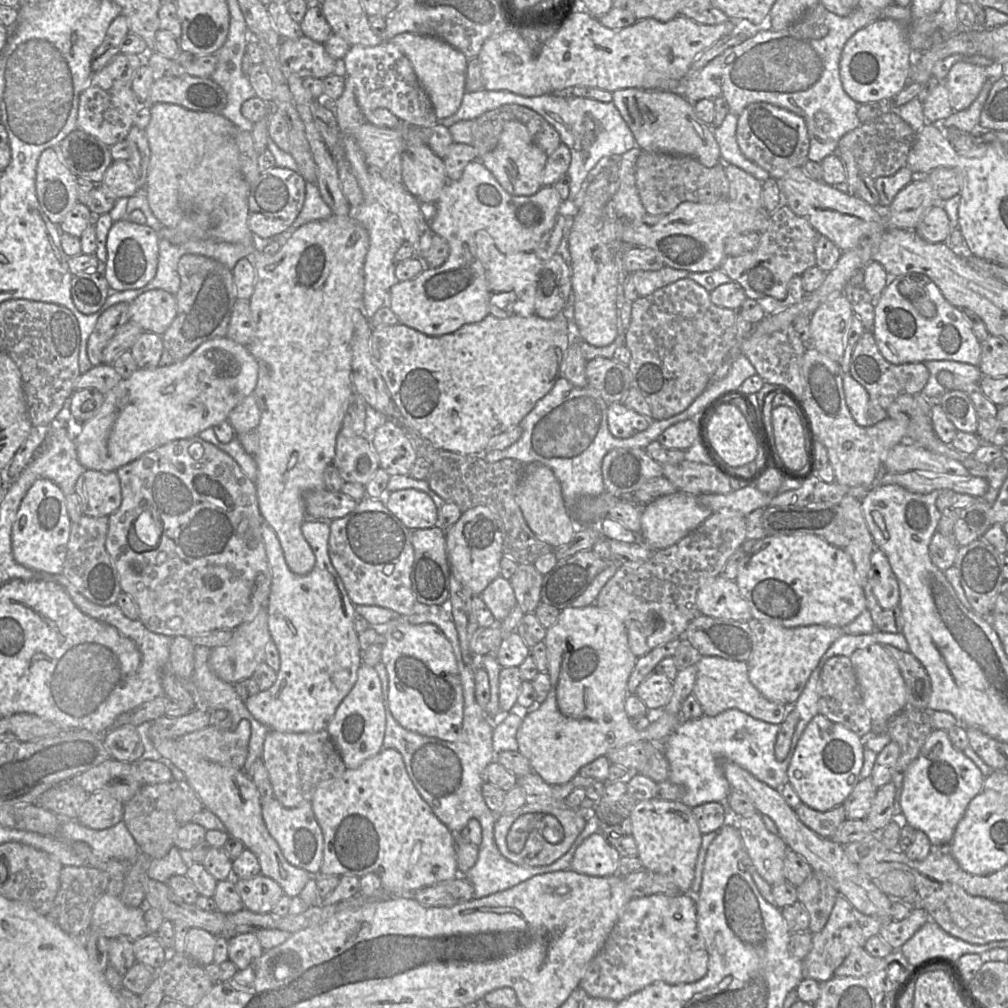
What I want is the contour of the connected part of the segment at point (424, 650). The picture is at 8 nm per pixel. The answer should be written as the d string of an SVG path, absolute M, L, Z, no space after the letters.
M399 616L380 625L371 625L386 638L381 663L388 672L388 707L405 729L448 742L458 740L463 725L464 697L452 645L433 624L414 625Z

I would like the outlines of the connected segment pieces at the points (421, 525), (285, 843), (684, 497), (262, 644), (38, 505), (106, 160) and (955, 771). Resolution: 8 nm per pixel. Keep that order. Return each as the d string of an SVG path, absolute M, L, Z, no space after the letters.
M394 491L389 494L385 506L410 530L433 528L437 524L438 508L422 491Z
M262 797L261 805L265 825L287 861L307 871L311 876L319 874L323 861L324 837L311 801L302 802L295 808L286 808L275 798Z
M681 490L658 497L643 507L640 542L654 549L672 546L697 529L711 513L710 509L699 503L697 495Z
M265 605L254 618L231 630L231 636L224 645L211 649L210 667L214 674L226 683L234 684L240 680L252 678L255 670L265 661L265 648L270 641L268 611Z
M38 479L23 497L12 524L12 553L22 566L40 573L61 575L72 521L62 490L48 479Z
M79 129L52 149L72 174L95 184L102 184L105 172L114 161L109 145Z
M933 729L903 780L899 799L903 823L925 833L934 847L948 846L968 804L984 789L984 779L975 763L952 745L947 731Z

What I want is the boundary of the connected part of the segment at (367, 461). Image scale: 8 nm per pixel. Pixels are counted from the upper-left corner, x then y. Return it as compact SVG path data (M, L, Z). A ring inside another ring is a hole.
M342 428L337 436L332 466L345 483L366 485L380 468L371 441Z

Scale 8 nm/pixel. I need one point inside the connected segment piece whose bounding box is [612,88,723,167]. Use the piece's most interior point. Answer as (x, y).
(661, 122)

